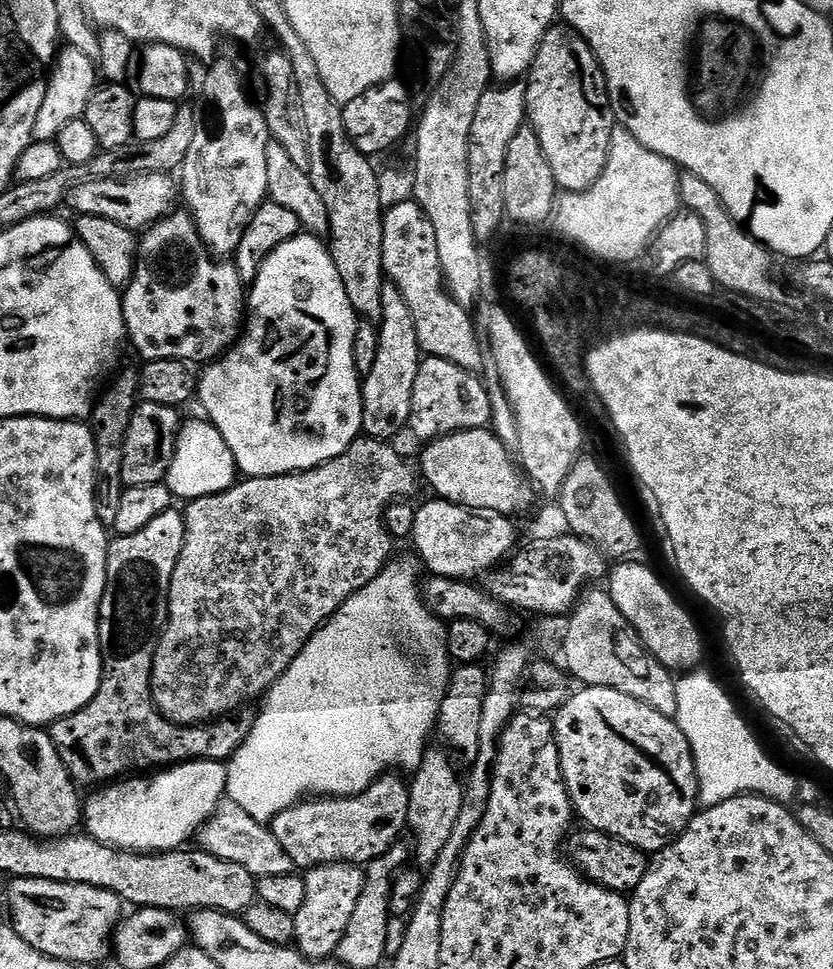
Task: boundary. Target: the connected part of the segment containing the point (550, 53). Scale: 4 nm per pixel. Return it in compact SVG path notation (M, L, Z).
M553 26L542 38L540 49L526 77L526 106L528 107L527 123L538 134L542 154L554 170L557 189L564 192L585 192L606 170L610 154L614 117L612 103L608 97L608 83L604 77L594 50L573 28Z

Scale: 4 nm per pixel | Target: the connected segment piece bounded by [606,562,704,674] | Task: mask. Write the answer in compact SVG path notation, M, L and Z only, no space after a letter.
M620 562L607 573L606 590L612 596L614 606L622 610L624 617L630 622L630 626L640 637L641 644L648 649L648 653L656 659L663 668L667 668L676 674L684 674L689 670L701 667L700 659L704 656L704 640L692 621L692 616L672 597L672 592L647 568L644 564L632 564L636 562Z

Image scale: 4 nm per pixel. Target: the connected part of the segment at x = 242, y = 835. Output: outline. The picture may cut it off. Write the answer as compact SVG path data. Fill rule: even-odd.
M227 798L220 801L216 813L201 826L198 833L199 840L199 847L203 851L222 858L226 862L238 862L245 870L250 870L252 876L257 878L270 874L290 874L294 871L294 866L290 862L290 854L286 854L286 850L282 850L278 838L274 838L271 827L259 824L257 820L250 818L250 814L246 814L246 810L242 810L242 806L238 806Z

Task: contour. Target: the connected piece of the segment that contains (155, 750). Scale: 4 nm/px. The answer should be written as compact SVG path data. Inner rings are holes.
M173 510L158 514L150 526L138 530L138 534L116 536L108 545L108 577L106 590L100 603L100 653L104 656L104 677L98 694L82 710L54 722L50 735L58 750L58 758L66 766L77 785L104 786L119 781L129 774L144 774L149 770L163 770L188 760L219 760L227 762L246 742L252 720L221 718L207 724L175 724L156 709L152 700L152 663L160 633L168 622L168 595L174 578L174 566L182 554L186 538L183 511Z

